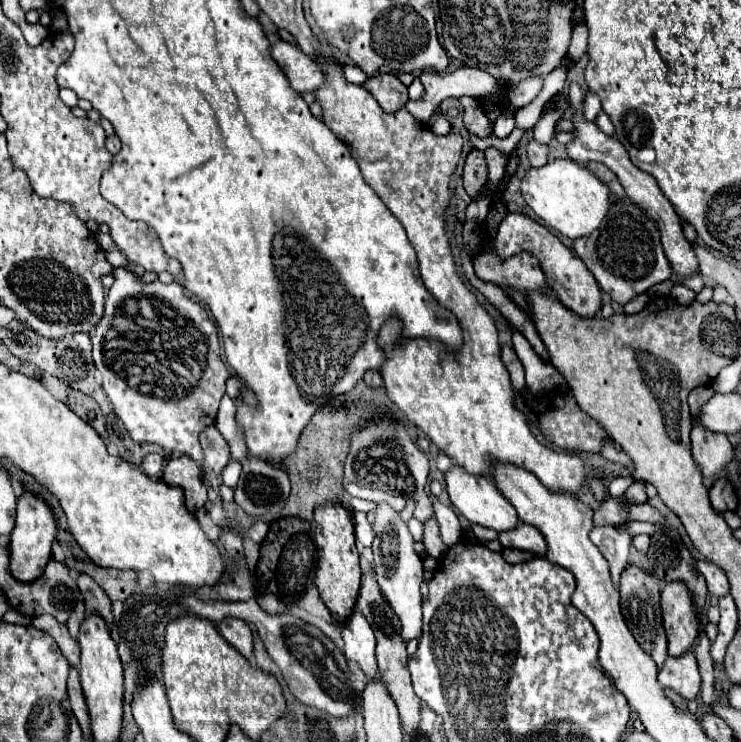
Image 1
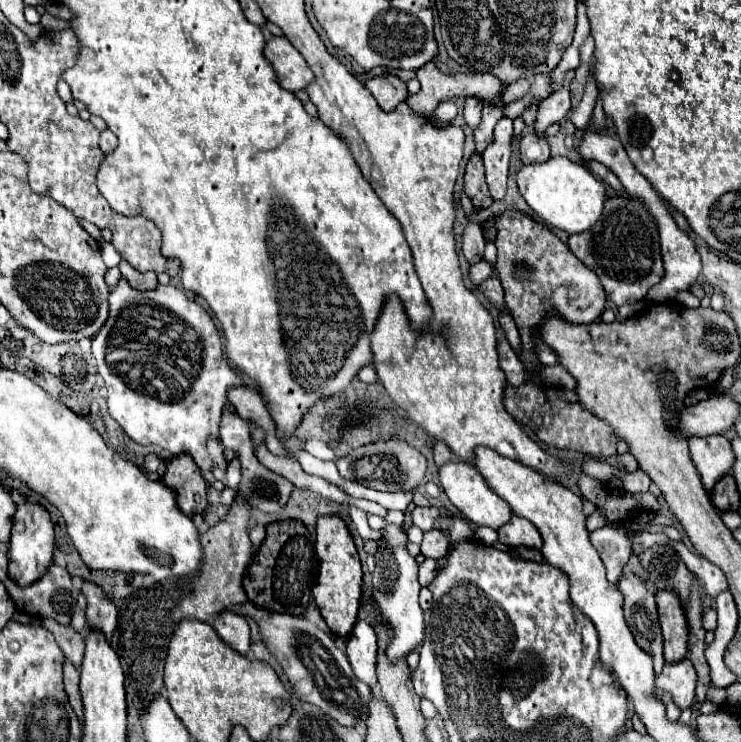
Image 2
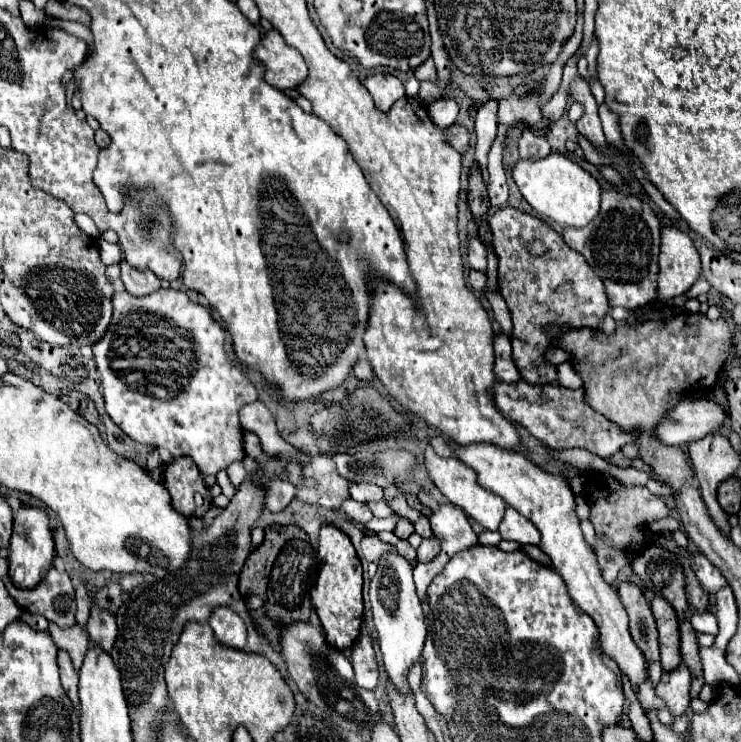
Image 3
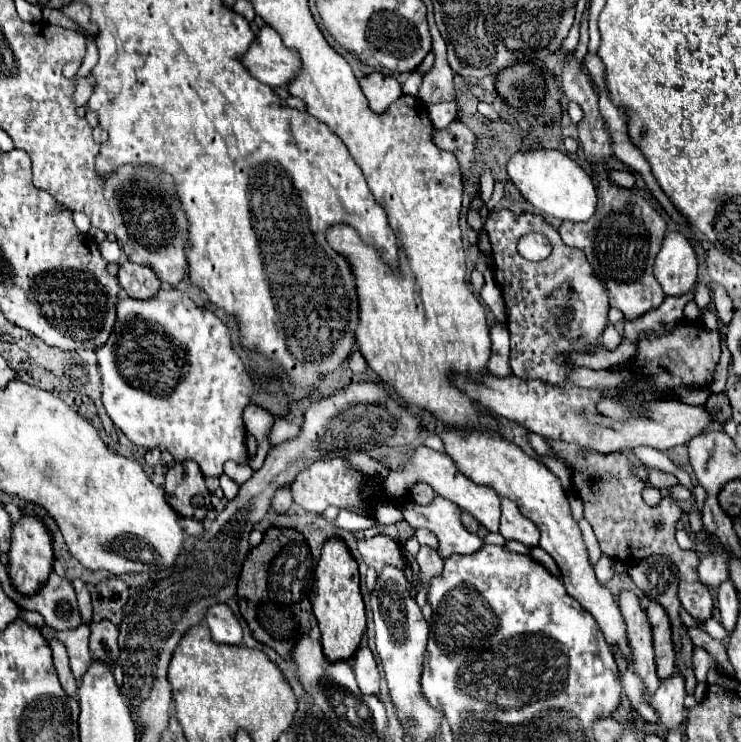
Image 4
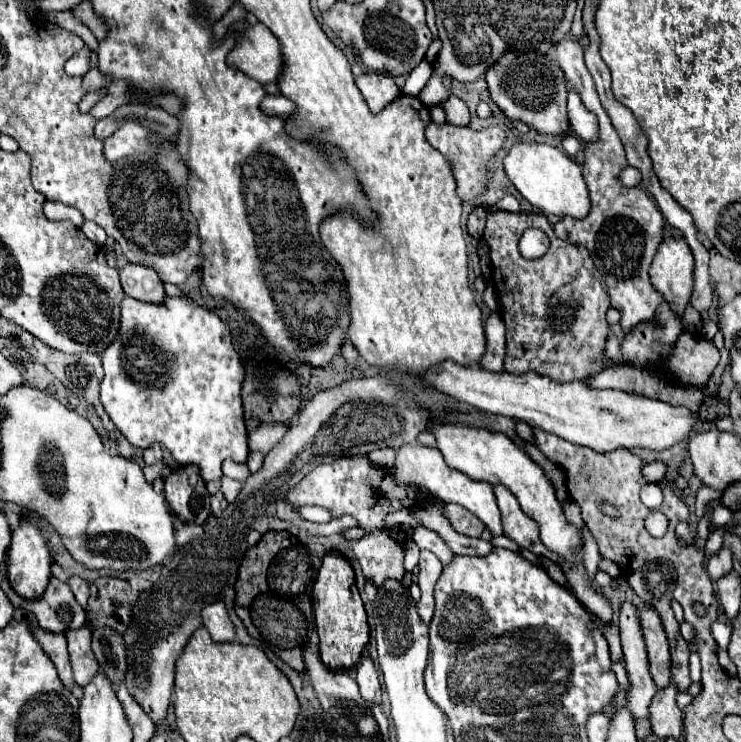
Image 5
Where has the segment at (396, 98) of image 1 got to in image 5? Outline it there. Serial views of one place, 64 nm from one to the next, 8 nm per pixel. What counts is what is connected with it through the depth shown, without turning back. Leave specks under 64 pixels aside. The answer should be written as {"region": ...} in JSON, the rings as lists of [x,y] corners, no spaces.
{"region":[[[362,74],[356,78],[356,86],[360,88],[370,112],[374,114],[384,110],[396,96],[400,96],[400,88],[388,74]]]}

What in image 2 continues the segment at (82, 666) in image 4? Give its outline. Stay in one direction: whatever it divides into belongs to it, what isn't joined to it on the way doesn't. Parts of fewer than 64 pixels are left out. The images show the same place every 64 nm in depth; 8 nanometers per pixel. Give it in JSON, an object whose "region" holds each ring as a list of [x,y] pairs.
{"region":[[[42,618],[40,626],[54,634],[64,656],[78,668],[82,662],[82,656],[84,656],[84,638],[80,634],[76,634],[70,626],[62,626],[52,618]]]}

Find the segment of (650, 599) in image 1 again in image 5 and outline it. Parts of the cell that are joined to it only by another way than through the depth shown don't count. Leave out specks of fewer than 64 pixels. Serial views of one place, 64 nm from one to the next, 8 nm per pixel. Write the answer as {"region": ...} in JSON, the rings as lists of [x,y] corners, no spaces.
{"region":[[[630,600],[622,602],[618,628],[620,628],[620,638],[622,638],[624,664],[630,676],[628,710],[636,718],[646,718],[650,700],[656,694],[656,684],[650,674],[650,662],[648,662],[648,652],[646,652],[646,642],[644,642],[638,610]]]}

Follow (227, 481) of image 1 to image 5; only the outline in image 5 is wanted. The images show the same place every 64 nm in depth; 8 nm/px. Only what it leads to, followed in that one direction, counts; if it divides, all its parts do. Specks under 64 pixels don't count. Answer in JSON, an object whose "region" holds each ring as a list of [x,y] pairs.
{"region":[[[224,460],[222,470],[224,470],[224,476],[241,482],[244,482],[251,474],[246,464],[238,464],[232,460]]]}

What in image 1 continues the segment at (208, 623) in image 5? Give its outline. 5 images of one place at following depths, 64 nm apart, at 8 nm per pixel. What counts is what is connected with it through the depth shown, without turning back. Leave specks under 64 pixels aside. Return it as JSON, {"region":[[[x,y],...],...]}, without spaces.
{"region":[[[226,618],[224,622],[220,622],[218,632],[226,638],[226,642],[230,642],[244,658],[252,658],[254,656],[254,646],[252,646],[252,630],[244,620],[238,618]]]}

